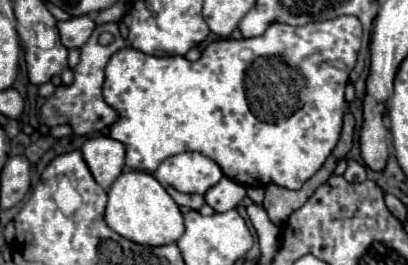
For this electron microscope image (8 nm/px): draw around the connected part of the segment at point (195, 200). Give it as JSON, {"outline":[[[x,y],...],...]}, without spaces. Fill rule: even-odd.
{"outline":[[[166,188],[166,190],[168,190],[168,192],[170,192],[170,196],[174,198],[174,202],[176,202],[176,204],[180,204],[180,206],[186,206],[186,208],[198,210],[198,208],[204,204],[204,198],[202,198],[200,194],[180,194],[180,192],[170,190],[170,188]]]}

